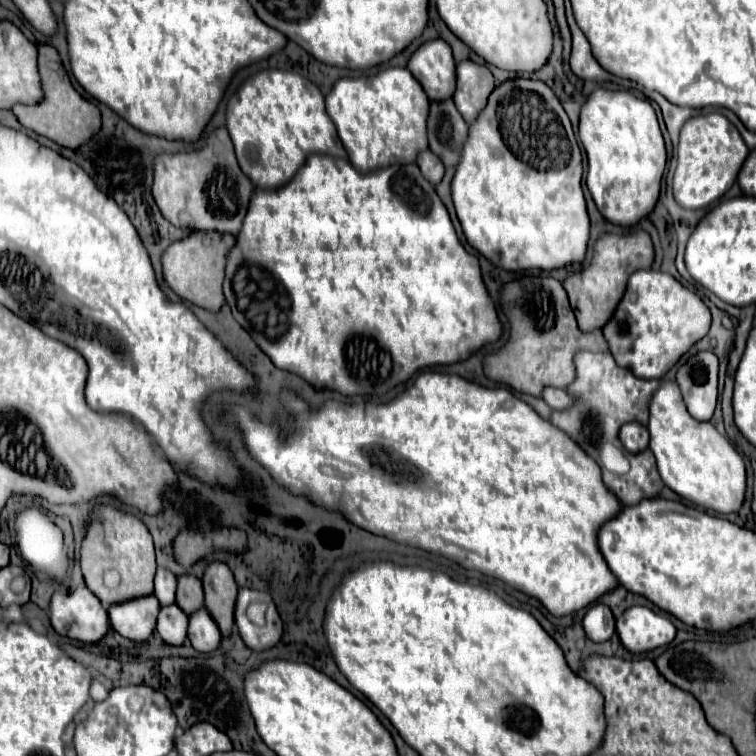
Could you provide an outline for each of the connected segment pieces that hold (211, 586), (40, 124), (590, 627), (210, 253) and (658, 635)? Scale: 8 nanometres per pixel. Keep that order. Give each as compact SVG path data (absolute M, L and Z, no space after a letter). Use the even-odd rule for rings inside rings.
M209 561L203 573L205 609L211 613L223 635L233 627L233 607L237 597L237 583L231 569L223 561Z
M41 43L41 45L37 45L37 49L39 49L39 75L41 75L43 97L41 97L41 101L37 101L33 105L23 105L23 103L19 105L17 103L17 105L13 105L11 111L15 113L17 121L23 127L27 127L27 129L63 145L63 147L77 149L81 143L89 141L99 131L101 113L93 103L85 101L73 89L71 79L69 79L67 71L63 69L59 53L55 51L55 47L49 43Z
M603 603L593 605L583 617L583 629L587 637L591 637L591 641L607 641L607 637L611 637L615 631L615 619L611 609Z
M193 231L191 235L171 243L163 255L163 279L167 285L183 299L197 307L219 311L225 297L221 291L223 285L223 257L227 255L227 249L235 243L235 235L231 233L219 233L219 231Z
M633 605L617 617L619 639L631 653L643 653L671 643L675 631L675 625L667 617L641 605Z

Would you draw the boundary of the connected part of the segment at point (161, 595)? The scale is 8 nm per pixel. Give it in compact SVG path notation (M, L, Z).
M157 567L157 573L155 573L155 597L159 599L161 605L175 603L175 575L165 567Z

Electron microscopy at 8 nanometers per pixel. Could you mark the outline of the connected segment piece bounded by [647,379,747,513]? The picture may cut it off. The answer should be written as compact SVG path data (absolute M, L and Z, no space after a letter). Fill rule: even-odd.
M659 381L657 391L651 397L649 403L649 423L647 423L651 441L649 441L649 449L655 455L657 461L657 471L663 479L663 483L675 491L679 497L693 501L695 505L701 505L703 509L711 509L717 513L733 513L739 511L743 497L745 497L745 461L741 457L741 453L731 445L729 439L725 439L723 435L719 435L719 431L711 425L711 423L701 423L695 421L685 405L683 405L683 397L679 393L679 387L673 381Z

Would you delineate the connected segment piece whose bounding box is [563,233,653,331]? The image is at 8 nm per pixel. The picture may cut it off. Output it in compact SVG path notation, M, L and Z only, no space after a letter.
M603 233L595 243L591 265L563 281L571 307L577 315L579 327L583 331L601 329L607 323L607 317L611 317L611 313L615 311L615 305L621 301L629 275L639 269L649 269L651 263L653 263L653 243L645 233L627 233L627 235Z

